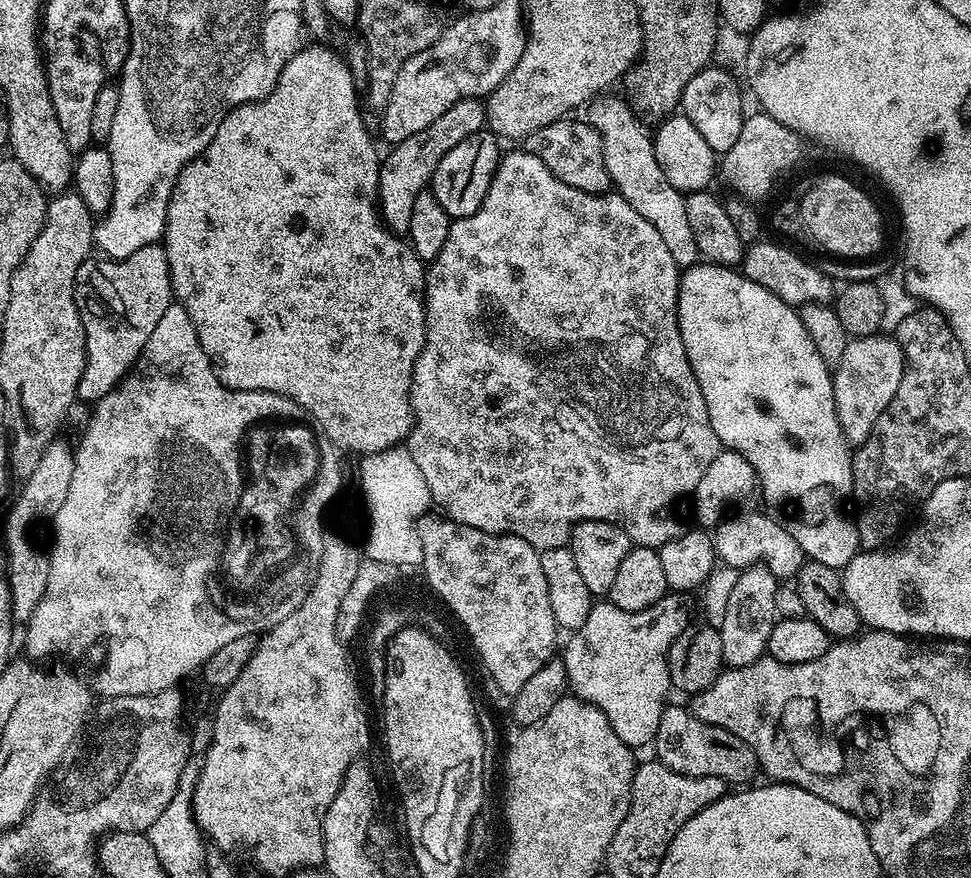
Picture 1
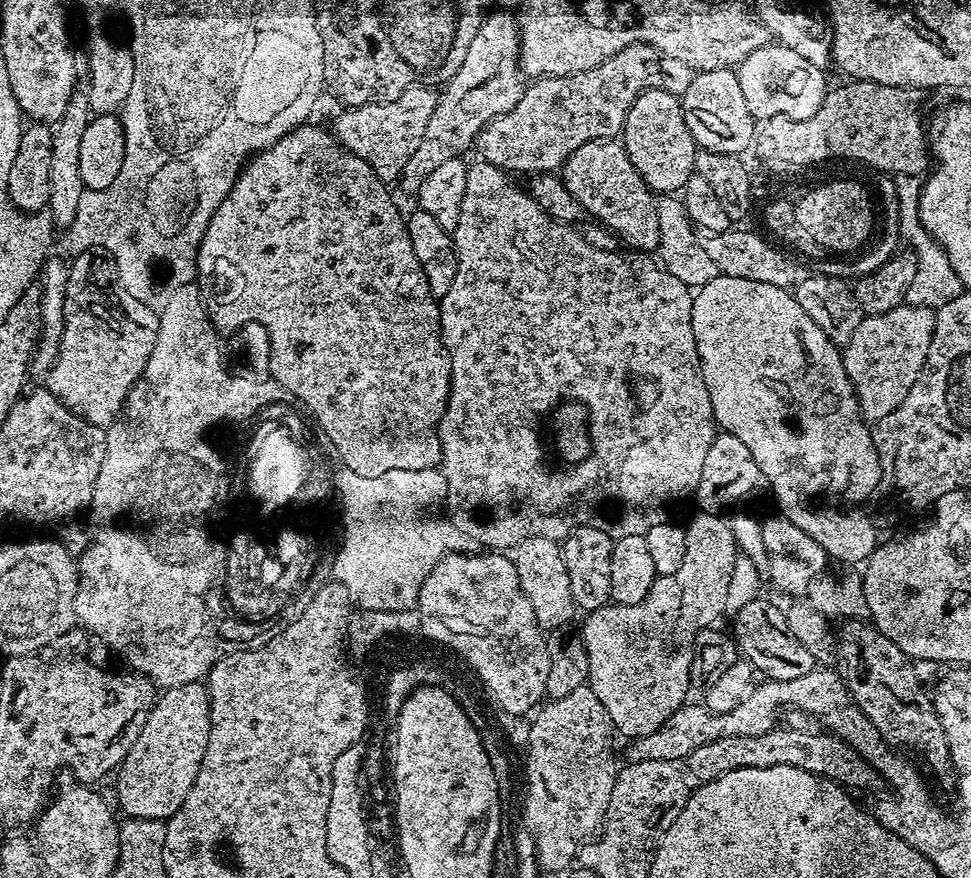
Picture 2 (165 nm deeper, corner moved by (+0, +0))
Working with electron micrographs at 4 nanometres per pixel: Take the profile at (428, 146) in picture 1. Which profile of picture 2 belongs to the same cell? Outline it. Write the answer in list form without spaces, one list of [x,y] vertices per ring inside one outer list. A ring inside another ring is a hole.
[[[495,10],[488,17],[484,16],[479,21],[477,33],[472,37],[468,48],[463,49],[460,65],[448,84],[448,89],[439,93],[436,108],[430,114],[426,122],[424,137],[418,141],[418,150],[410,154],[406,166],[400,169],[398,184],[408,191],[408,194],[415,194],[426,182],[427,176],[434,171],[434,166],[442,166],[442,162],[450,162],[457,159],[468,147],[477,143],[480,131],[487,126],[494,118],[514,110],[522,98],[526,87],[525,77],[520,71],[520,25],[517,17],[508,10]]]

